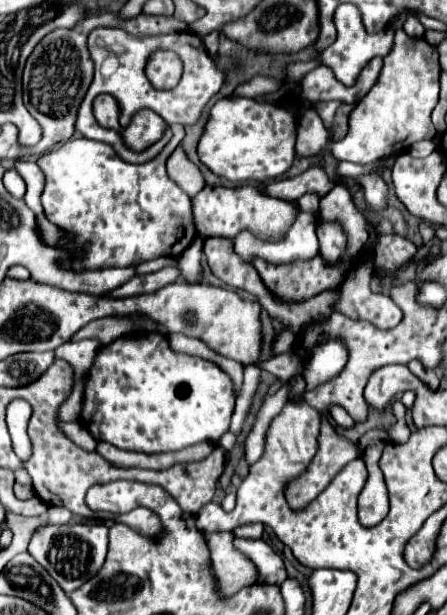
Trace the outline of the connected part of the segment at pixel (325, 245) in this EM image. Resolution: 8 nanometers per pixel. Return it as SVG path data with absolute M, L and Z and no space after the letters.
M323 223L317 227L317 237L319 237L319 253L331 261L337 263L339 257L343 255L343 245L345 245L345 235L337 223Z

